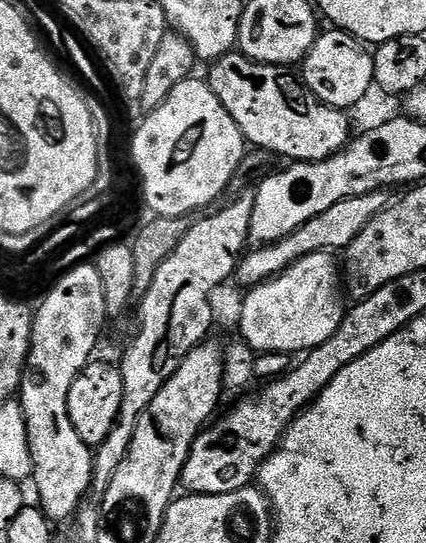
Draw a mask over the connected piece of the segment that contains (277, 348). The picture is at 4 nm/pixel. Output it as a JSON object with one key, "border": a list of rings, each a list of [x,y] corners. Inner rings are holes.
{"border":[[[326,251],[324,253],[310,253],[299,258],[288,269],[283,270],[277,278],[262,282],[251,287],[240,310],[241,339],[257,353],[289,353],[299,354],[309,352],[318,347],[325,340],[331,338],[336,332],[346,311],[344,304],[344,288],[340,264],[334,260],[335,255]]]}

